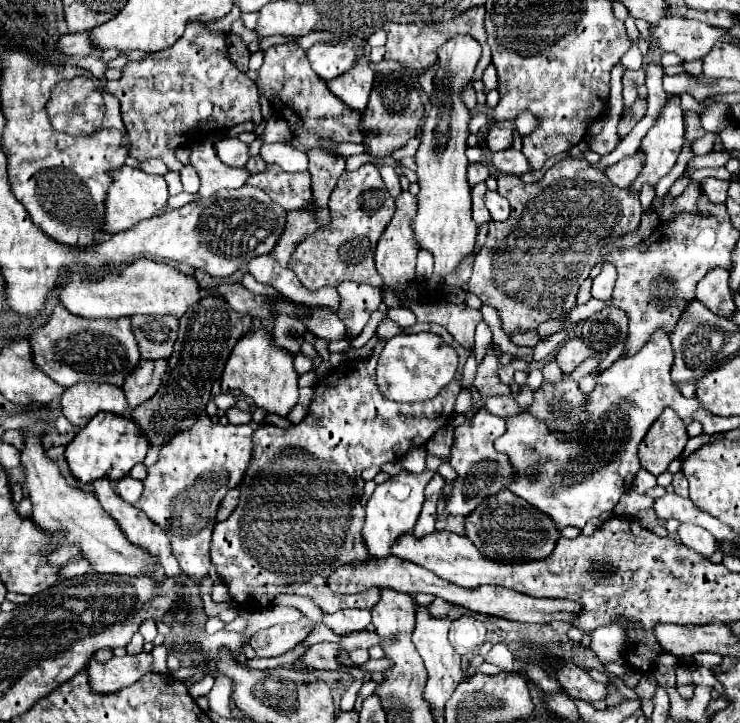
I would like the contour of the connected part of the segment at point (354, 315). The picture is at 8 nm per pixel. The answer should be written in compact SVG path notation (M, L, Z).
M341 283L337 291L341 297L341 309L337 315L351 333L349 341L353 341L369 321L369 315L377 311L383 297L377 287L359 285L359 283Z

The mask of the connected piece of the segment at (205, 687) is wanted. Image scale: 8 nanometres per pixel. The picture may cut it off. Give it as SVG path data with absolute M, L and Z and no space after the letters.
M205 675L199 683L195 683L195 685L191 685L189 687L189 695L193 697L193 699L197 699L197 697L201 697L201 695L205 695L205 693L209 693L209 689L213 687L213 677L211 675Z

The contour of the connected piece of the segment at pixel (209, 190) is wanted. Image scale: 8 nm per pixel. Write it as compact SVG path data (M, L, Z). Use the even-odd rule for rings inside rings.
M201 141L193 145L189 165L197 171L201 179L201 197L211 197L219 189L239 189L249 177L249 171L245 171L243 167L227 167L225 163L221 163L211 141Z

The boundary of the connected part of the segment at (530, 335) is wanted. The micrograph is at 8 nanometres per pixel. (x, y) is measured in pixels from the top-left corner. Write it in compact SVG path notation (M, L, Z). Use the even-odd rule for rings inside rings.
M529 329L525 333L513 333L513 337L511 337L511 341L515 345L519 345L519 347L535 347L539 343L539 339L541 337L539 337L539 333L535 329Z

